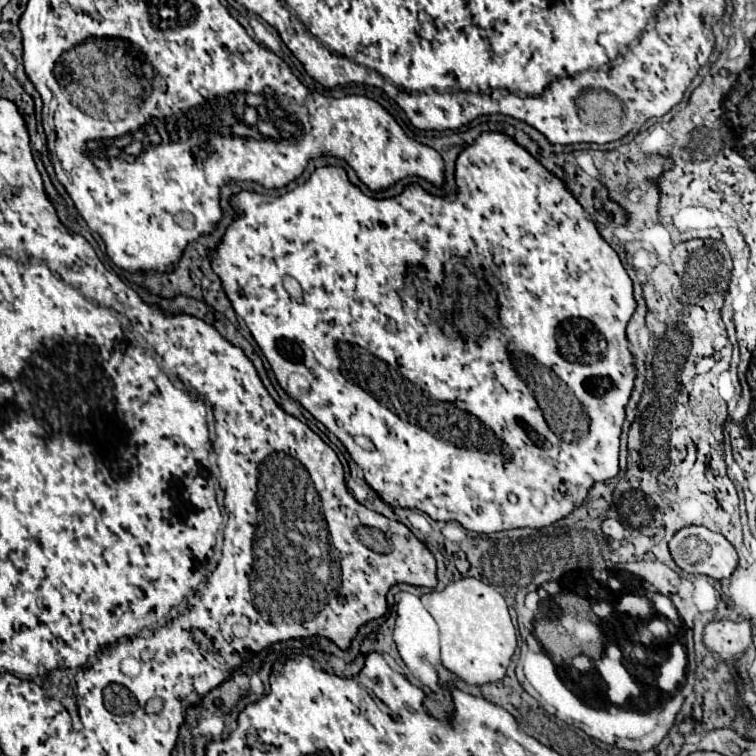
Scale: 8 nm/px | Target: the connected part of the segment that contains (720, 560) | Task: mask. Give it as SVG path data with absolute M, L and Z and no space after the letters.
M689 525L679 529L673 539L669 541L669 551L675 559L675 563L685 571L685 573L701 573L713 579L727 579L731 577L731 573L737 567L737 553L735 547L721 535L715 531L709 531L703 525Z

